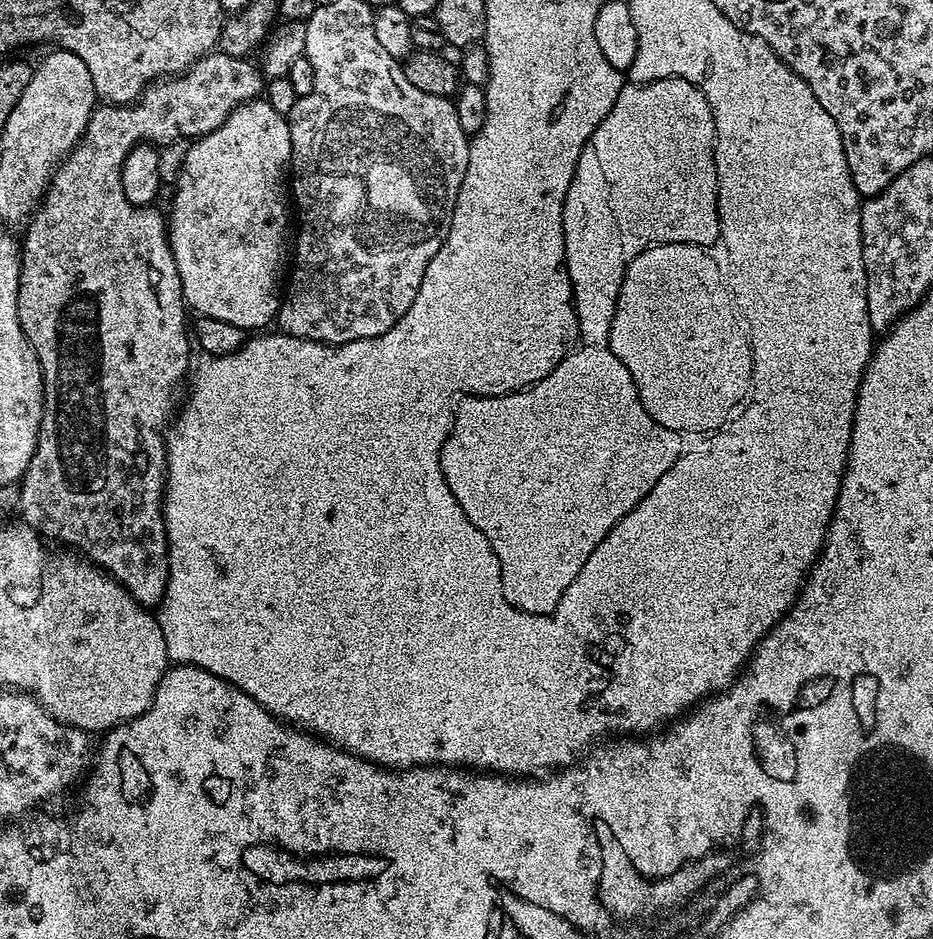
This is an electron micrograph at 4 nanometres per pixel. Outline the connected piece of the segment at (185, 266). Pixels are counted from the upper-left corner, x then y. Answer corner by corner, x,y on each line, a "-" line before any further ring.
264,98
239,104
218,130
189,143
183,172
174,183
177,192
172,196
172,216
170,212
167,225
184,302
191,311
193,308
200,316
231,322
245,330
264,330
275,321
290,268
290,241
294,236
288,181
291,163
288,118
278,114

